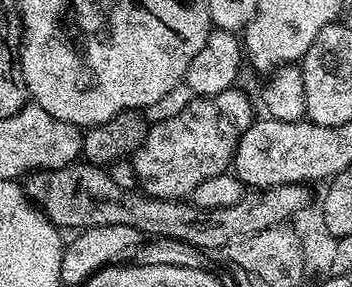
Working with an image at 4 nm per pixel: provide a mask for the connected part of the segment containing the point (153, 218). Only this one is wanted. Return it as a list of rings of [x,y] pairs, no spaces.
[[[75,162],[63,168],[29,173],[24,180],[24,192],[30,204],[59,230],[132,226],[146,238],[176,239],[203,250],[221,250],[241,237],[285,225],[289,216],[309,206],[311,189],[304,184],[285,184],[280,188],[254,190],[243,195],[236,206],[205,212],[193,202],[158,200],[138,190],[129,192],[112,182],[105,167]]]

